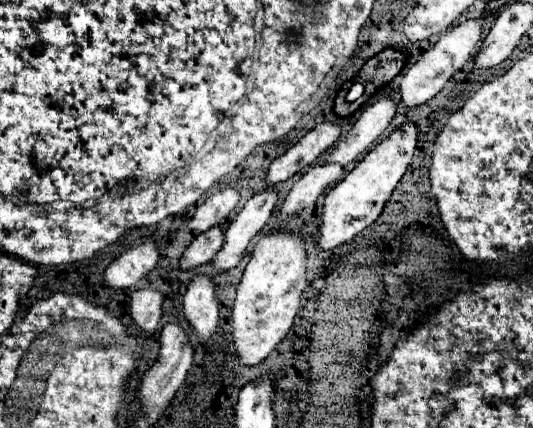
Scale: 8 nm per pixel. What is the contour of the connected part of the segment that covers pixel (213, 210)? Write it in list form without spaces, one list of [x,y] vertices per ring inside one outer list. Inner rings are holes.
[[[226,188],[226,190],[212,194],[210,198],[206,198],[202,206],[196,208],[194,216],[188,220],[188,228],[192,232],[202,234],[210,230],[212,226],[220,226],[230,216],[230,212],[236,208],[238,200],[240,200],[240,194],[234,188]]]

